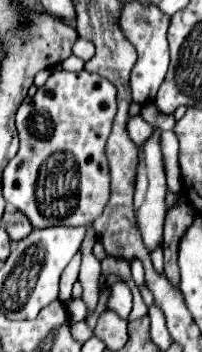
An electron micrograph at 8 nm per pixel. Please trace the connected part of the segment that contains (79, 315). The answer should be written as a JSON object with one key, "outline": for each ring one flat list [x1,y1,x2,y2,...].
{"outline":[[81,299,69,301,69,303,67,303,67,315,69,315,69,317,67,317,67,325,71,327,71,325,83,321,83,319,85,319,85,313,87,313,87,307,85,307,85,303,83,303]]}

